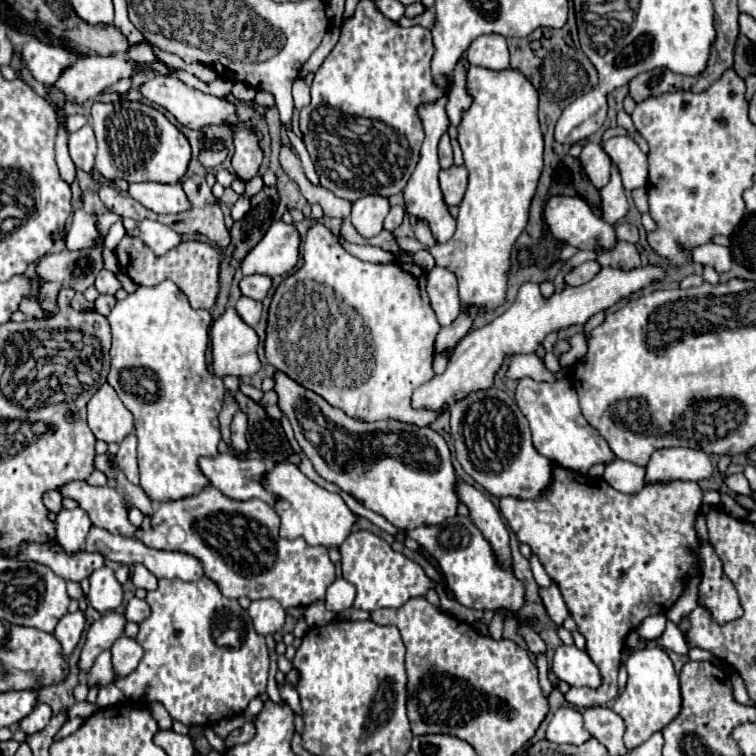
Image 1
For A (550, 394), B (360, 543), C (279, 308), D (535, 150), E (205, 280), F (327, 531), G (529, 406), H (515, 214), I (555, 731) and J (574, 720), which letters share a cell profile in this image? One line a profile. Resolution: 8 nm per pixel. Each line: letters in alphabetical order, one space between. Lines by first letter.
A G
B
C
D H
E
F
I J

